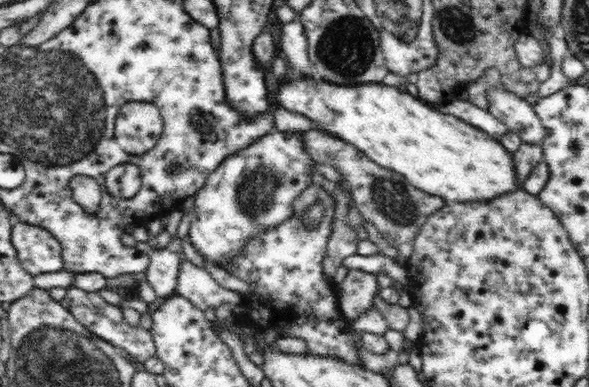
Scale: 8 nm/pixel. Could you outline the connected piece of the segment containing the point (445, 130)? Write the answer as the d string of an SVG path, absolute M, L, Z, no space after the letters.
M301 79L297 80L281 80L279 82L279 90L277 90L276 99L281 107L290 110L291 112L305 115L305 117L311 119L317 128L323 132L330 132L337 138L344 140L346 143L352 144L358 150L361 150L371 161L377 163L379 166L394 170L395 172L404 176L406 180L411 183L415 188L432 194L433 196L439 196L447 203L455 202L489 202L497 196L503 196L503 194L511 194L515 190L521 190L522 184L517 183L517 173L515 173L515 167L513 167L512 154L508 152L501 144L499 139L492 137L490 134L483 132L481 129L475 128L466 122L463 122L460 118L451 114L441 114L435 105L429 104L427 101L423 102L420 99L415 99L409 92L402 92L398 88L385 86L383 82L378 84L367 84L358 86L339 86L327 83L325 81L315 81L315 79Z

